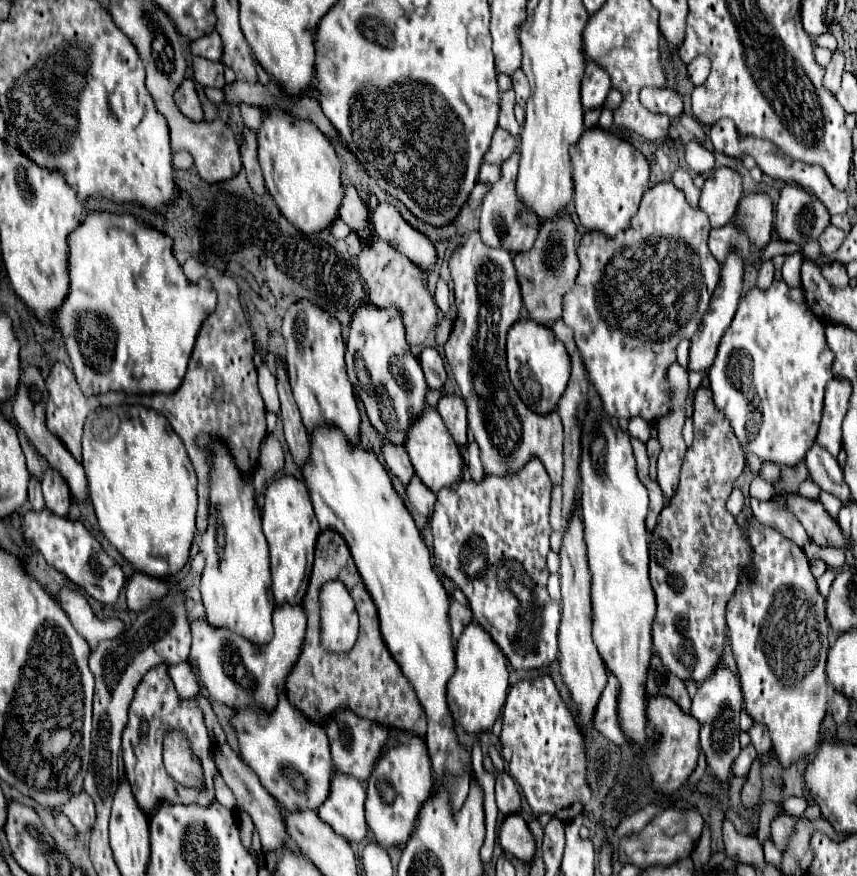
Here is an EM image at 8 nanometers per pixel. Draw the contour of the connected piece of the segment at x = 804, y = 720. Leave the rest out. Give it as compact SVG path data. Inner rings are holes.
M754 516L746 518L744 530L754 554L750 574L740 578L728 602L728 638L744 692L744 708L754 722L768 726L772 748L780 764L788 766L816 748L820 724L828 710L826 656L830 622L826 618L826 598L818 590L802 548L780 530L760 524Z

